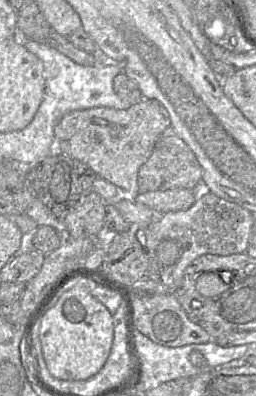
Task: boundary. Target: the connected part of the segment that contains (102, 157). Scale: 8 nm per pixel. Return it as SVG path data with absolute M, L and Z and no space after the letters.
M142 99L125 110L109 107L75 110L65 114L54 128L55 151L86 164L97 176L119 187L125 195L136 196L139 194L138 172L151 156L161 135L170 127L166 108L154 99Z

